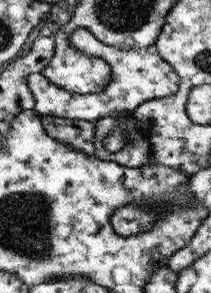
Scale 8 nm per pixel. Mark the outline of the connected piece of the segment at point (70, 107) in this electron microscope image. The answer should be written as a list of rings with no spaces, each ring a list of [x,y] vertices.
[[[79,29],[71,35],[71,46],[81,52],[102,58],[111,66],[111,80],[101,91],[91,95],[75,94],[59,88],[42,72],[30,75],[30,85],[37,96],[36,110],[41,115],[52,114],[59,118],[96,121],[106,116],[115,116],[121,112],[134,112],[143,102],[155,98],[164,98],[175,95],[180,87],[180,76],[175,68],[158,53],[158,49],[151,45],[147,48],[132,48],[121,50],[116,46],[105,45],[99,38],[91,35],[84,29]]]

